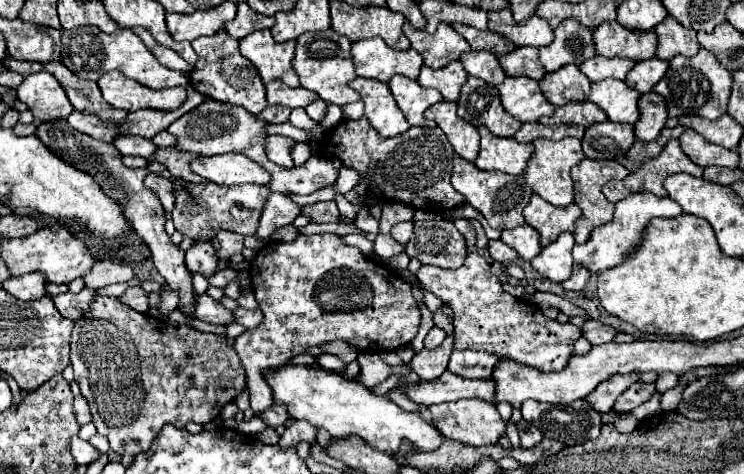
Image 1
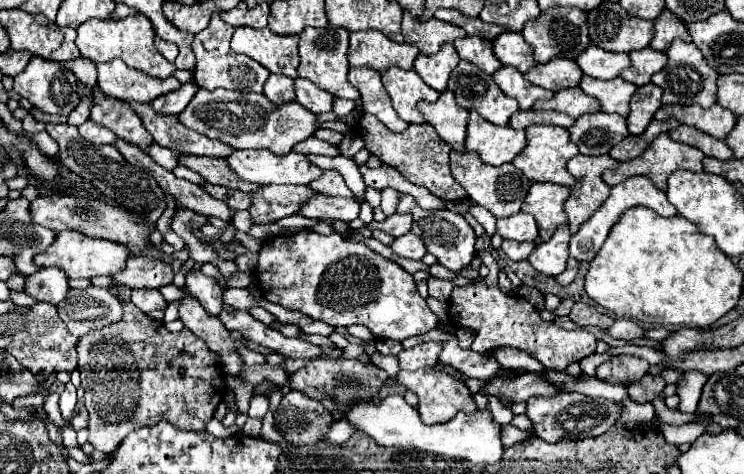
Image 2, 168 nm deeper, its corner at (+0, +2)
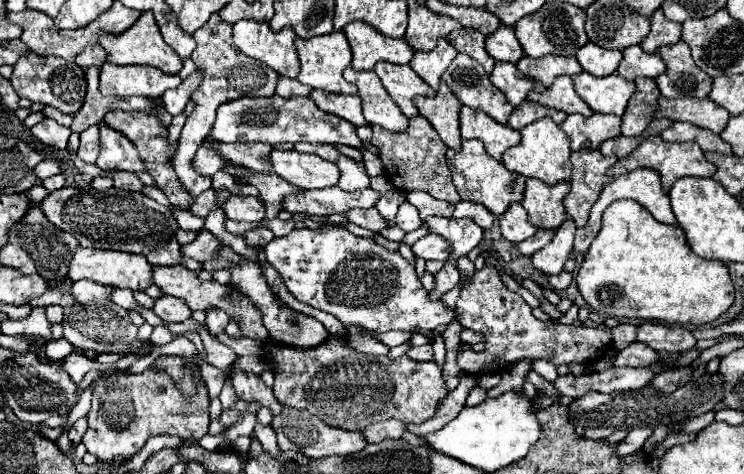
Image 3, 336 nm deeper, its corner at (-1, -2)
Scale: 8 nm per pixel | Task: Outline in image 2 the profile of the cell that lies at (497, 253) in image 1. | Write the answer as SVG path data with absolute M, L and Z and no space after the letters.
M504 240L502 242L502 250L508 258L512 260L526 260L530 256L530 252L534 250L536 244L530 242L514 242L514 240Z

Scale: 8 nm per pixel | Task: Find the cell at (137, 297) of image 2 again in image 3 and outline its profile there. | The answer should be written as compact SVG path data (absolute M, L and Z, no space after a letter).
M163 296L159 300L155 300L153 312L161 318L161 320L169 320L169 322L183 322L191 318L191 308L185 304L185 300L177 300L175 296Z

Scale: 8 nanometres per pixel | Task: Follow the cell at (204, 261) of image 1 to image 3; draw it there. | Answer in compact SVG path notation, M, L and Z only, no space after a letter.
M209 310L207 312L207 322L205 324L207 324L207 328L213 336L221 334L225 330L227 322L229 322L229 316L225 316L225 312L221 312L221 310Z

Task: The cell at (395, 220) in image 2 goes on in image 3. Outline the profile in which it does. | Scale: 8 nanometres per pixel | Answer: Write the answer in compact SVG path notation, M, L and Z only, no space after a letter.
M403 202L403 204L399 206L397 216L395 216L395 224L397 224L403 232L413 232L413 230L417 230L423 222L421 222L421 218L419 218L417 208L415 208L413 204L409 204L409 202Z

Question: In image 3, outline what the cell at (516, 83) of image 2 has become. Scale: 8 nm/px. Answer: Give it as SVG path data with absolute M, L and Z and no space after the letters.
M497 62L493 72L489 74L489 78L507 96L507 100L513 106L519 106L531 90L535 90L535 92L545 90L545 86L539 80L529 80L527 76L521 76L521 72L517 70L515 64Z

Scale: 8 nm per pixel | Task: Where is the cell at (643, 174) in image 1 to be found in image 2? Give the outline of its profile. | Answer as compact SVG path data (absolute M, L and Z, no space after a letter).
M660 134L660 136L656 136L656 140L648 146L648 150L642 156L638 156L638 158L634 158L630 162L622 162L616 170L606 170L602 174L602 178L610 188L614 188L616 184L620 184L620 182L624 182L624 180L628 180L632 176L648 176L656 188L666 190L666 180L674 170L682 168L682 170L690 170L690 172L702 172L702 158L704 158L704 154L698 148L676 142L668 134Z

